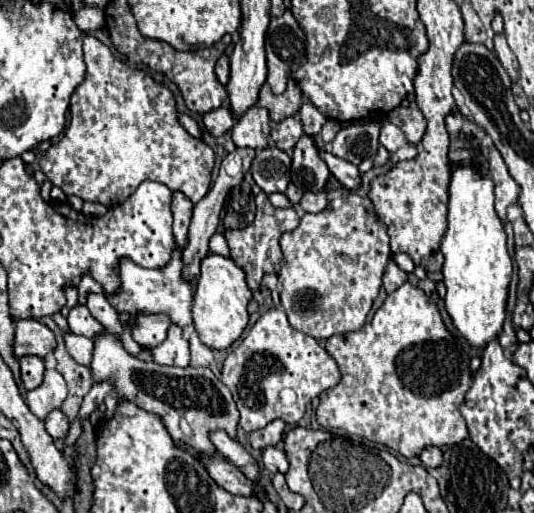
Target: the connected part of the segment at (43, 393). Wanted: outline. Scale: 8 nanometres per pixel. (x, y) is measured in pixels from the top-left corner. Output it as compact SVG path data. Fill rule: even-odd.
M46 370L42 386L26 394L26 404L32 410L32 414L44 420L46 414L62 406L66 396L68 396L68 390L66 390L66 382L62 380L62 374L58 370Z

